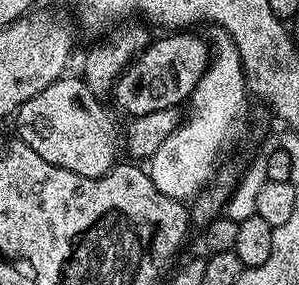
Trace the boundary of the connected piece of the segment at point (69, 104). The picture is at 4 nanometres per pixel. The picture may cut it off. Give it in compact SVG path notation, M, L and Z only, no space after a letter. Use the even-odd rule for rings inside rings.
M61 76L16 111L20 144L55 167L75 171L75 175L107 175L119 161L119 133L117 137L117 129L101 102L102 98L87 88L80 76Z

